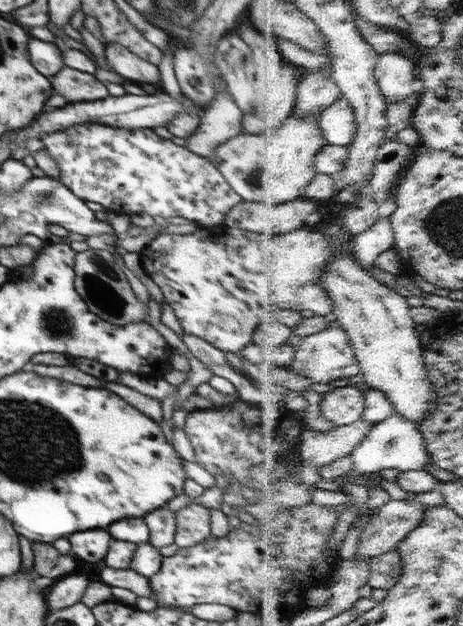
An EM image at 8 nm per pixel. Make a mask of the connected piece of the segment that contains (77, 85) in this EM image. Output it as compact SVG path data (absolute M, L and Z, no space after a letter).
M68 66L62 67L50 81L54 90L64 96L68 103L102 100L110 94L106 85L96 79L95 75Z

